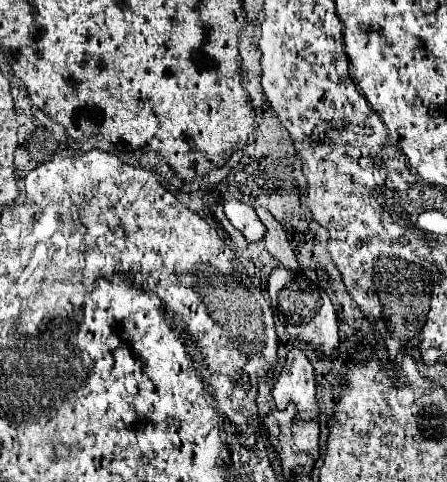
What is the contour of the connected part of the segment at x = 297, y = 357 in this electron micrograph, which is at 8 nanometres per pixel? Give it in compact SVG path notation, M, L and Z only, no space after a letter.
M292 347L286 355L286 363L272 387L272 397L278 409L284 409L288 401L294 401L298 407L298 419L316 419L316 387L314 387L314 369L302 349Z

